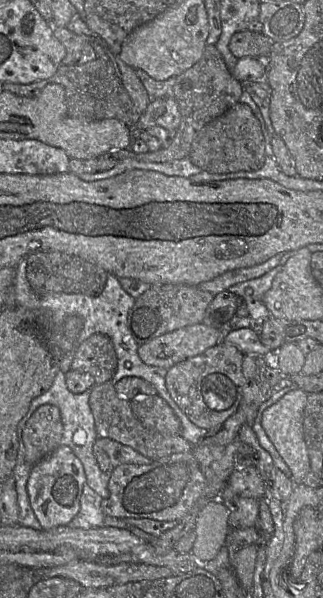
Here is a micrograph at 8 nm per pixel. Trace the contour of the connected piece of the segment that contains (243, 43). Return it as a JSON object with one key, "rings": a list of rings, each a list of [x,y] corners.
{"rings":[[[257,30],[235,32],[229,40],[229,50],[236,58],[253,57],[264,60],[270,53],[272,41]]]}

